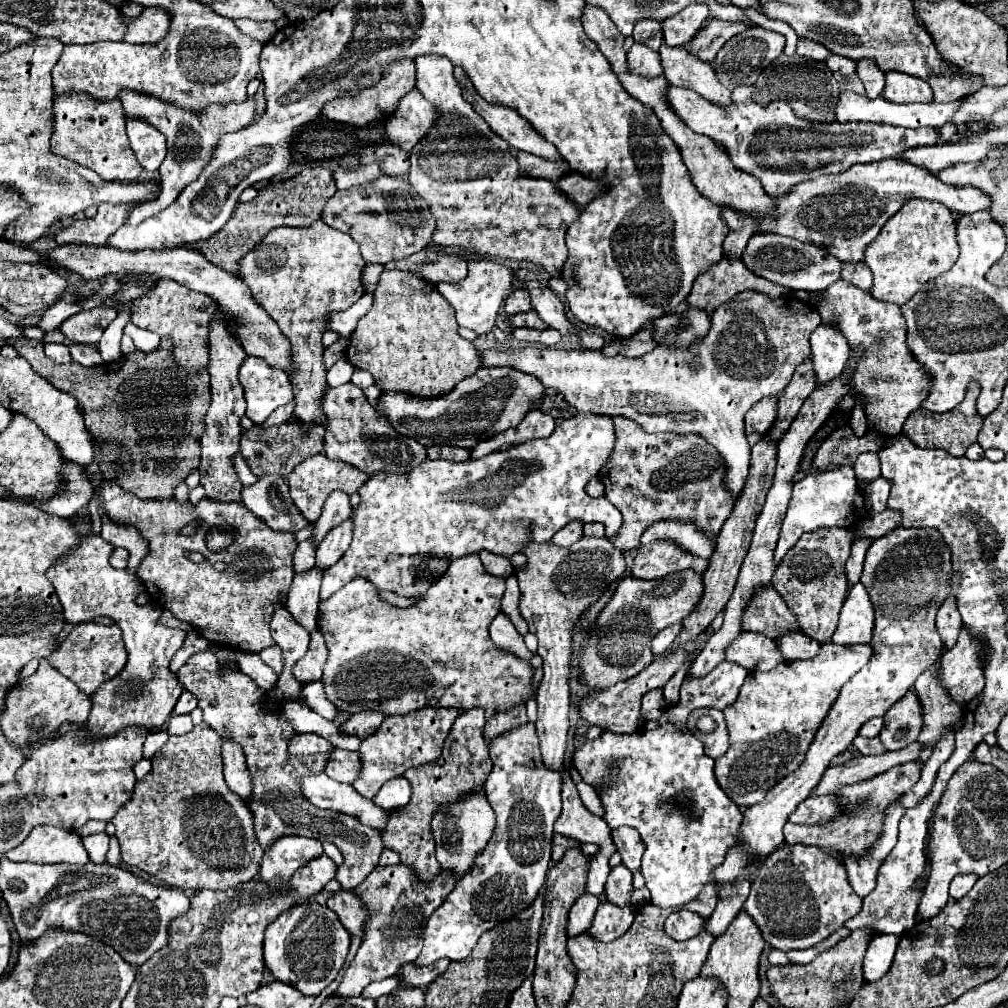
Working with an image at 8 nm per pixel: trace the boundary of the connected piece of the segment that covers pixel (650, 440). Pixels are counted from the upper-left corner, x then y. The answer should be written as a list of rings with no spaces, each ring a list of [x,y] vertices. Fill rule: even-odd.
[[[615,421],[615,451],[609,459],[609,465],[601,469],[597,475],[605,485],[605,497],[621,511],[623,525],[617,531],[617,537],[611,539],[613,547],[619,551],[631,551],[639,547],[641,533],[655,521],[663,519],[687,519],[695,521],[699,527],[707,529],[711,535],[717,533],[717,529],[723,527],[725,519],[731,515],[733,501],[727,497],[727,491],[723,487],[723,475],[725,475],[725,463],[721,461],[719,453],[709,445],[705,439],[701,439],[695,433],[689,435],[667,435],[657,433],[649,435],[645,433],[635,421]]]

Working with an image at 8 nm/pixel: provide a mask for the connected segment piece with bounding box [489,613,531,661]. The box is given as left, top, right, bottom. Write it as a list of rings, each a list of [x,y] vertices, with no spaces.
[[[499,613],[499,615],[491,621],[489,635],[491,635],[491,641],[495,643],[497,649],[501,649],[501,651],[505,651],[505,653],[511,653],[511,655],[515,655],[515,657],[519,657],[519,659],[525,659],[525,661],[531,659],[531,653],[529,653],[529,649],[525,647],[523,637],[517,633],[515,625],[511,623],[511,619],[509,619],[505,613]]]

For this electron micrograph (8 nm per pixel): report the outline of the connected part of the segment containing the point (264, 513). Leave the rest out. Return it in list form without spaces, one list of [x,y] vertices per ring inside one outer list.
[[[277,475],[259,477],[251,487],[243,487],[243,505],[273,531],[297,533],[311,525],[295,507],[287,483]]]

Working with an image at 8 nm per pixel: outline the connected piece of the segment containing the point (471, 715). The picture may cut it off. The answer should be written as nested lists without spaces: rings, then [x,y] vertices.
[[[469,709],[463,711],[453,727],[449,729],[449,735],[443,745],[443,753],[437,761],[431,761],[429,765],[421,765],[417,769],[409,769],[403,777],[411,783],[413,795],[411,801],[405,807],[389,811],[389,821],[385,829],[381,831],[383,845],[391,851],[397,851],[401,857],[401,863],[405,867],[411,867],[415,875],[421,879],[421,883],[429,883],[437,873],[441,873],[441,867],[435,859],[435,841],[431,831],[431,819],[435,811],[443,805],[457,803],[461,795],[475,791],[481,787],[491,773],[491,761],[487,743],[483,739],[483,725],[485,725],[485,711],[483,709]]]

